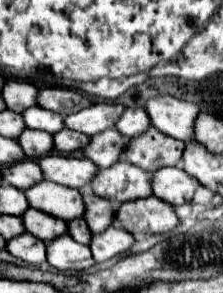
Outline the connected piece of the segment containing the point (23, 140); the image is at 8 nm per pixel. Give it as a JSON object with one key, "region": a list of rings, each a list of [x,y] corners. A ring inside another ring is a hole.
{"region":[[[25,129],[19,135],[19,143],[27,155],[27,159],[35,157],[43,157],[55,151],[55,143],[53,143],[53,135],[49,135],[47,131],[37,131],[37,129]]]}

